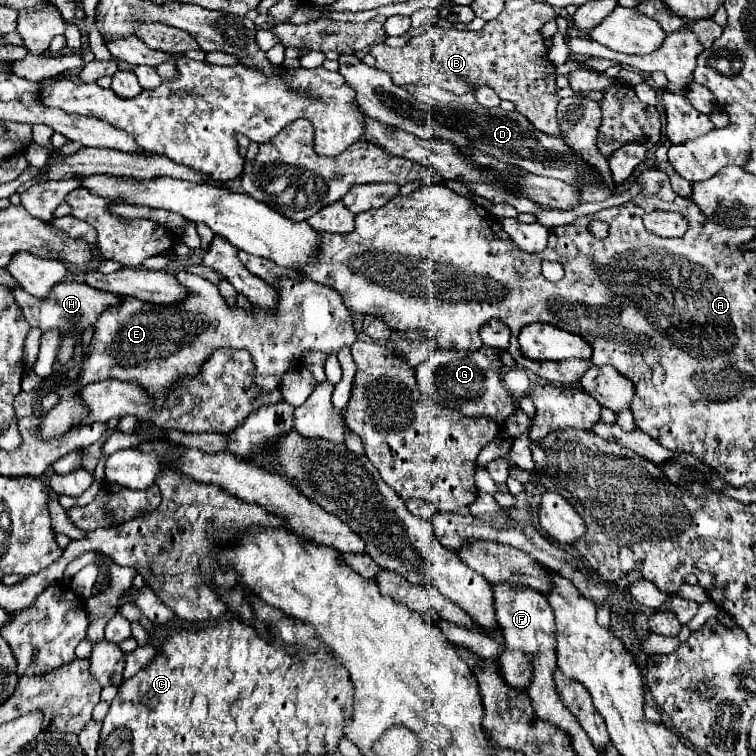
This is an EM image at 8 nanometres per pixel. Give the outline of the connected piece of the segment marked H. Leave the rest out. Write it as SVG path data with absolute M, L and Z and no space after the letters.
M61 282L59 286L55 286L51 290L49 298L45 298L45 300L39 300L39 298L31 296L25 290L13 290L13 296L23 310L25 320L31 326L35 326L39 330L57 328L61 334L71 334L71 336L75 336L77 332L83 334L87 328L91 328L95 324L99 314L103 314L109 306L117 306L117 302L121 302L121 296L101 292L101 290L91 288L87 284L81 284L81 282Z

